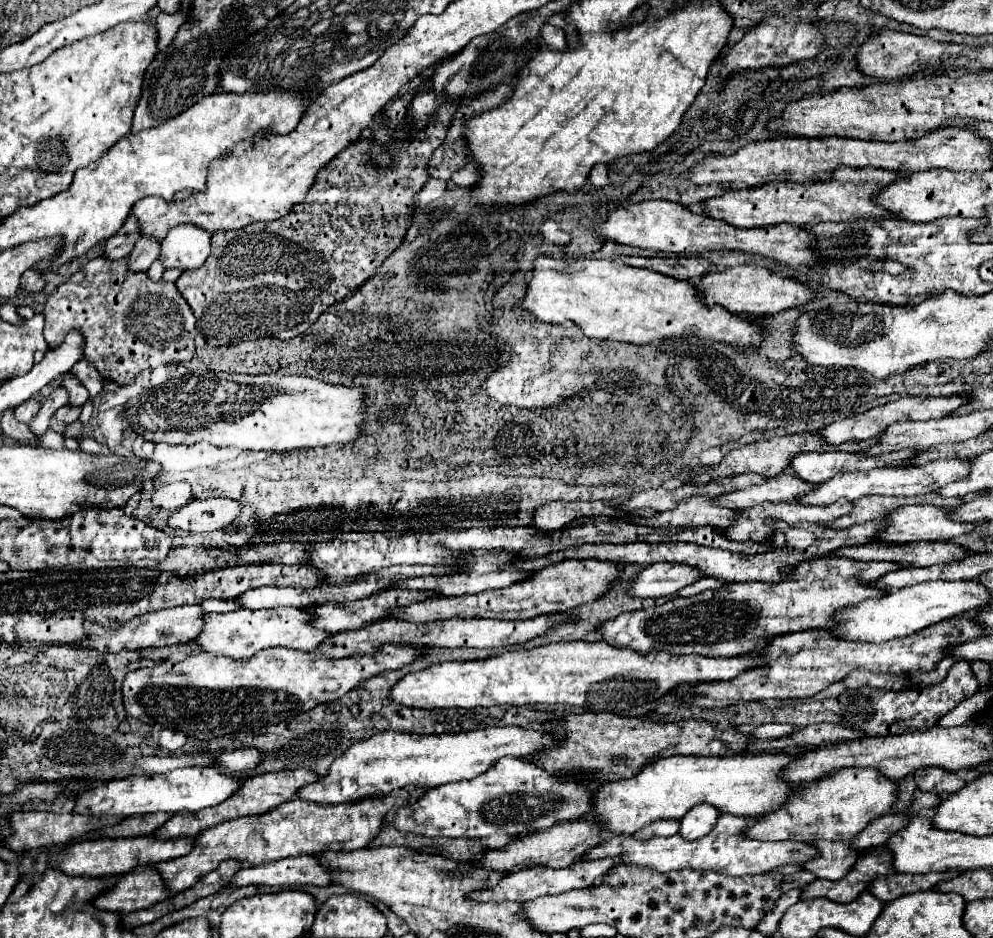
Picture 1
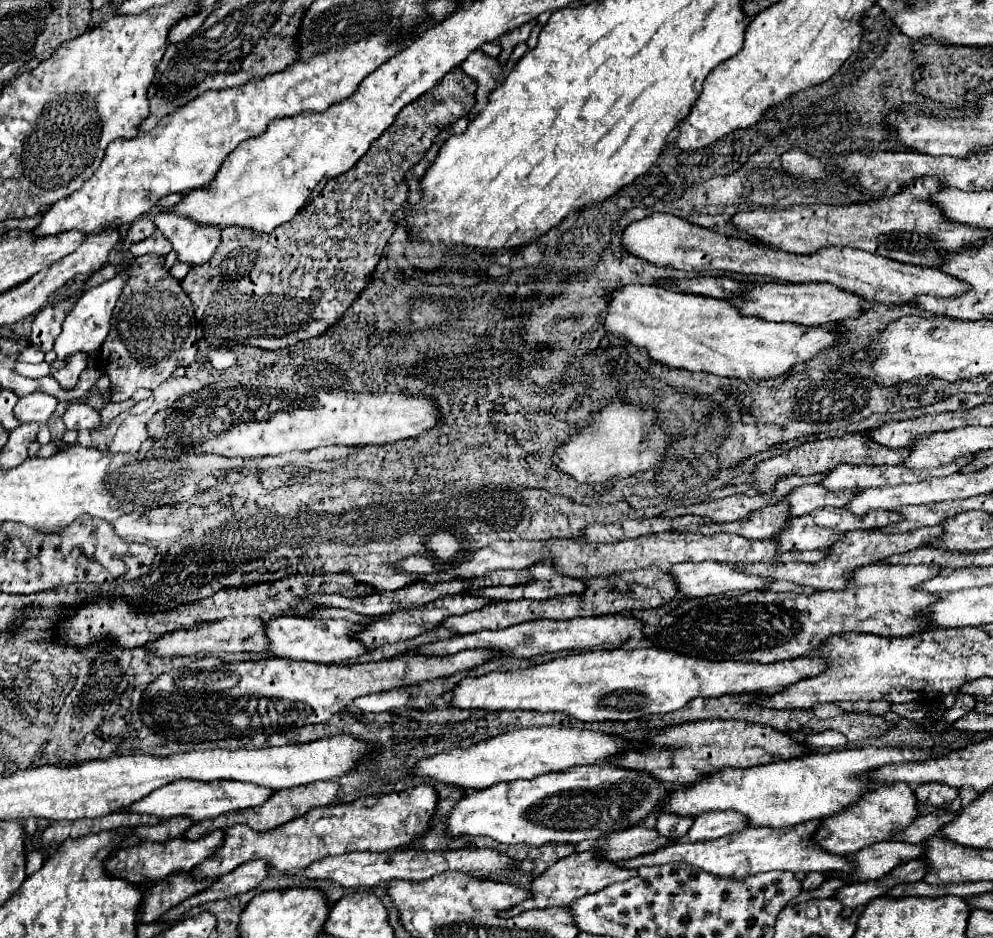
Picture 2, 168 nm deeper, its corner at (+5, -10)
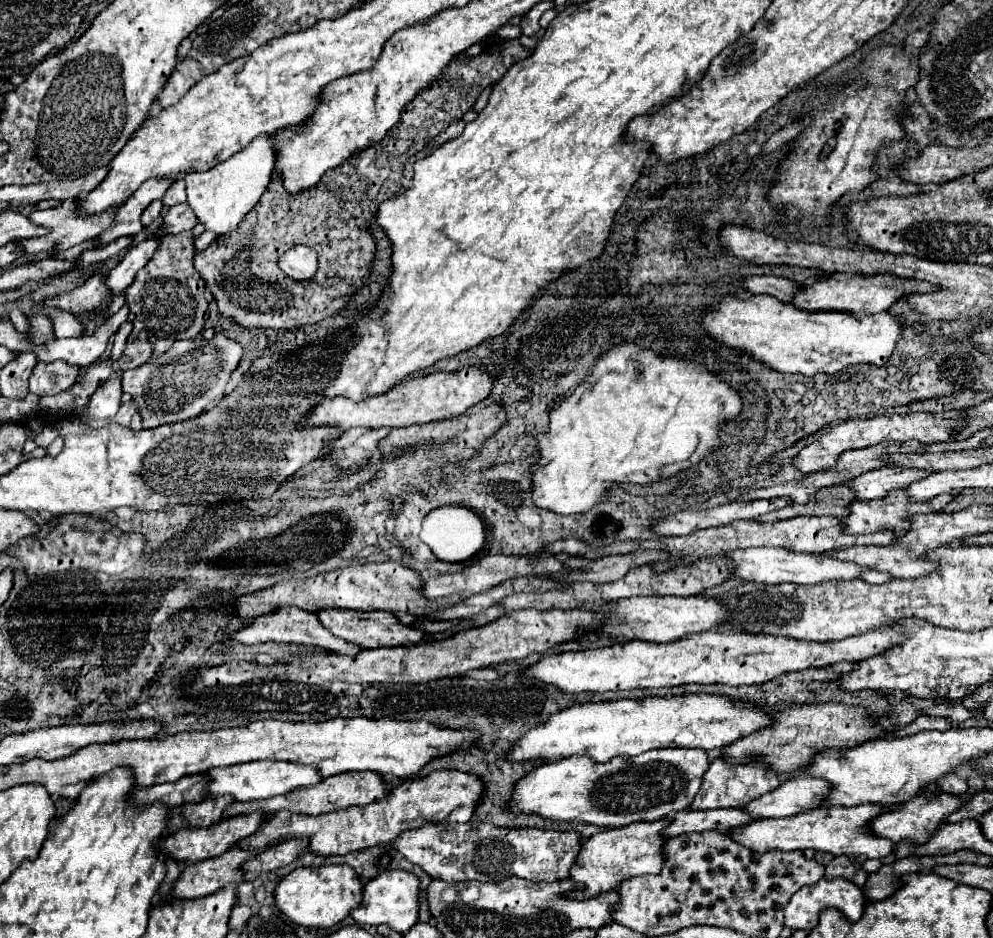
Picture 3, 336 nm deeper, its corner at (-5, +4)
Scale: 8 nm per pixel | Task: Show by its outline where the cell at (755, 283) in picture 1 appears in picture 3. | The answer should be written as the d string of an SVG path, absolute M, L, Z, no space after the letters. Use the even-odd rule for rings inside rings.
M838 275L828 277L822 281L816 281L810 287L802 287L792 297L792 305L804 311L846 311L852 315L876 315L886 311L892 303L896 303L900 297L910 293L930 293L936 287L932 287L926 281L914 281L914 279L902 279L896 275Z

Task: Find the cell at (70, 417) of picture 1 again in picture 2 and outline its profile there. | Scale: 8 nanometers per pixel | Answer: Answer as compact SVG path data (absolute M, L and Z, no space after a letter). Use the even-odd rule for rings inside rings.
M72 403L68 407L68 411L64 413L64 423L66 423L66 429L92 431L102 425L102 419L100 419L100 413L92 407L88 407L86 403Z

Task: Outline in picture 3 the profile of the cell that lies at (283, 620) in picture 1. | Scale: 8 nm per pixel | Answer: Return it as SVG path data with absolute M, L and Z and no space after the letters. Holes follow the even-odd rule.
M320 609L314 613L318 621L336 637L354 643L362 649L376 649L376 647L394 647L394 645L412 645L420 643L424 631L418 627L402 625L394 613L388 611L352 611L352 609Z

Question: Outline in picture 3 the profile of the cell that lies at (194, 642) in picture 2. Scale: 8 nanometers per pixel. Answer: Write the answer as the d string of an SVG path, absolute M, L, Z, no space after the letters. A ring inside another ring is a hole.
M282 607L282 609L274 609L270 613L262 613L254 621L246 623L242 629L234 631L232 635L236 641L246 643L246 645L278 641L278 643L298 643L298 645L308 645L308 647L322 647L322 649L336 651L342 655L356 655L360 651L356 645L338 641L338 637L330 637L330 633L326 633L326 629L322 629L322 625L318 625L318 621L314 621L314 613L302 611L298 607Z

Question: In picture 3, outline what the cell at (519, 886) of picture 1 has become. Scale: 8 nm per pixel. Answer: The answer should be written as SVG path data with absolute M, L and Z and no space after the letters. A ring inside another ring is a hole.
M644 821L644 823L630 823L622 829L608 829L592 835L586 839L580 847L580 853L570 869L570 879L574 883L582 883L584 889L572 889L566 893L566 897L594 897L604 891L616 889L624 879L646 875L646 873L658 873L662 869L662 835L660 831L668 825L668 821Z

